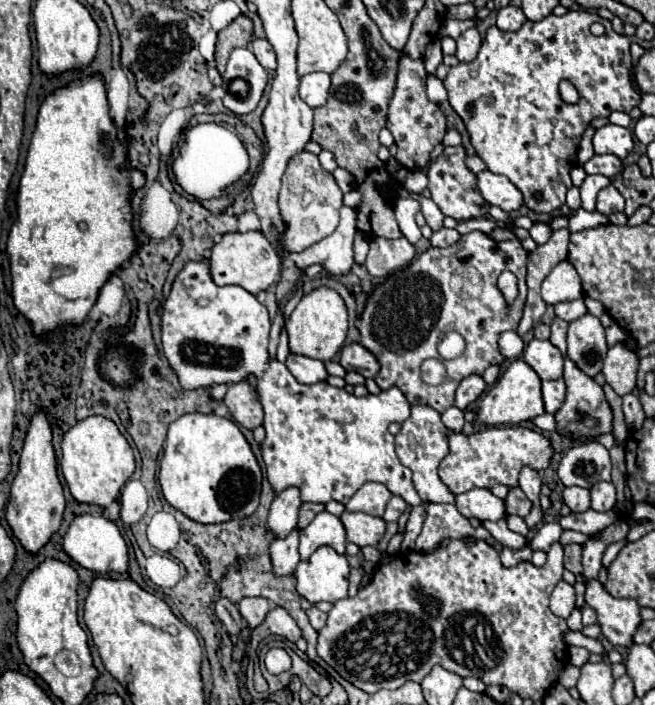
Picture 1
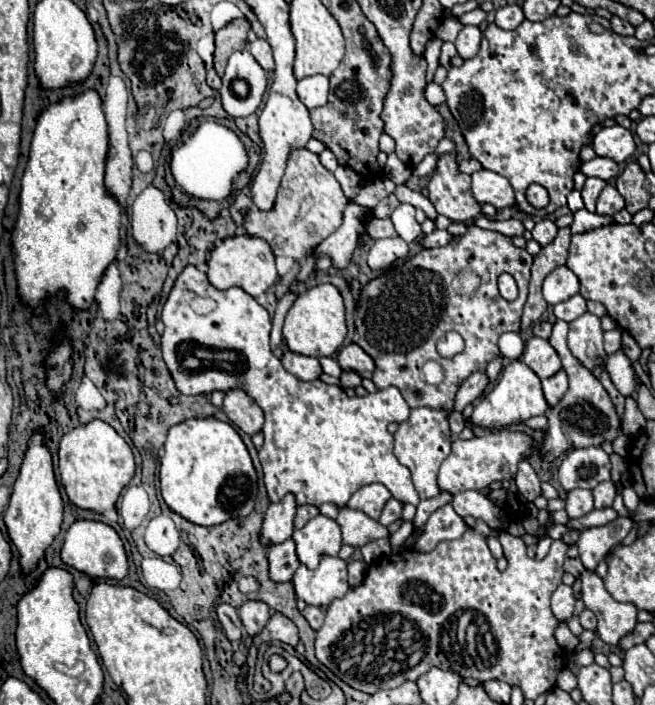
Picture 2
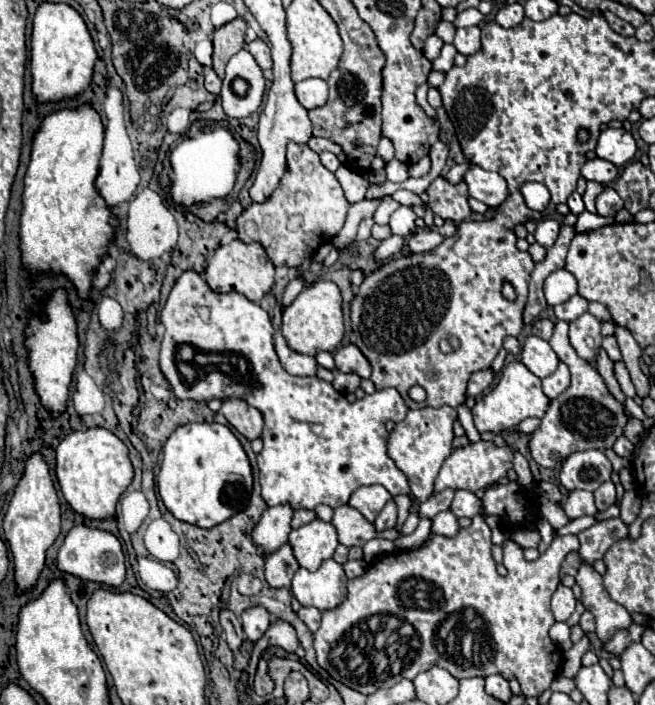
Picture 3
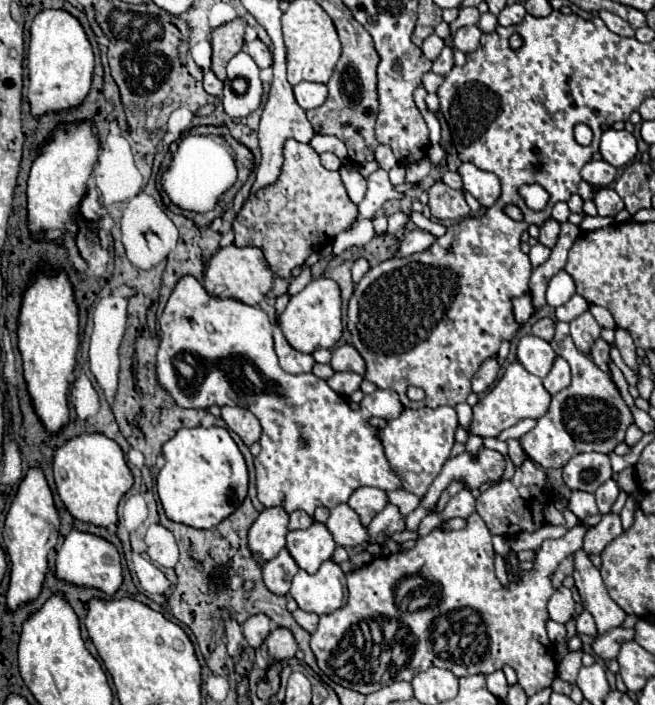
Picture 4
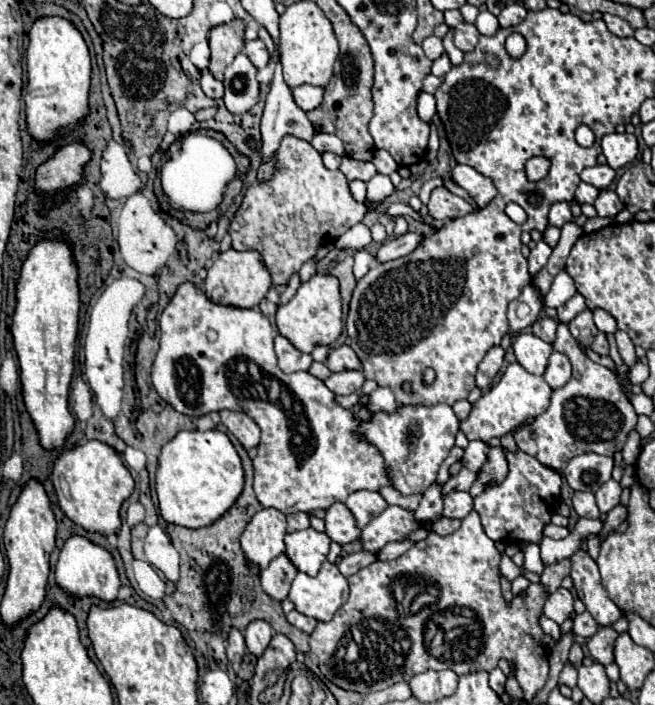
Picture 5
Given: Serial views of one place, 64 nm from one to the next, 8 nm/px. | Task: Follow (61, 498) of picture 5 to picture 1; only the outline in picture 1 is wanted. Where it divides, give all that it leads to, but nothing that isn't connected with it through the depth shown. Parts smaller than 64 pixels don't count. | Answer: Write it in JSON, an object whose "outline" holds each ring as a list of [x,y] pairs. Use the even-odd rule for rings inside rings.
{"outline":[[[88,416],[76,422],[62,440],[62,474],[78,502],[110,506],[134,472],[134,454],[118,426],[106,416]]]}

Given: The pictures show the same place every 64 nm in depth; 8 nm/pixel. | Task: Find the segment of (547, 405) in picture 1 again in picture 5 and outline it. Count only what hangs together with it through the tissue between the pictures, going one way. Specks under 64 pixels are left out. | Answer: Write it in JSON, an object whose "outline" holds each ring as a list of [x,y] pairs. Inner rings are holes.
{"outline":[[[554,352],[554,354],[550,356],[548,368],[546,368],[546,372],[544,372],[544,380],[548,382],[548,386],[550,386],[552,390],[556,390],[556,388],[562,388],[564,384],[568,384],[570,376],[572,376],[570,360],[568,360],[564,354]]]}

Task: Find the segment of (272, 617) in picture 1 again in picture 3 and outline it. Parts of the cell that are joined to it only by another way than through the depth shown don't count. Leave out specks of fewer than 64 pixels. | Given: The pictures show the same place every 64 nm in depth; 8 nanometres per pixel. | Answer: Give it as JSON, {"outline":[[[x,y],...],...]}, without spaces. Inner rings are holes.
{"outline":[[[274,620],[266,630],[266,636],[270,646],[280,646],[286,652],[294,652],[300,646],[296,630],[290,624],[286,624],[286,620]]]}

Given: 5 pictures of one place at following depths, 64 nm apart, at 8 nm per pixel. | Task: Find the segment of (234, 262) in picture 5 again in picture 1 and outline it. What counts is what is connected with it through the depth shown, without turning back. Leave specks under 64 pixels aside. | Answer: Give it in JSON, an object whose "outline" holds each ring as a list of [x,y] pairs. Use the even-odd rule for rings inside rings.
{"outline":[[[260,230],[250,232],[228,232],[220,238],[220,242],[214,244],[212,256],[210,256],[210,270],[212,278],[218,286],[236,284],[248,290],[250,294],[258,294],[262,290],[268,290],[272,284],[280,280],[280,260],[276,248],[268,242],[268,238]]]}

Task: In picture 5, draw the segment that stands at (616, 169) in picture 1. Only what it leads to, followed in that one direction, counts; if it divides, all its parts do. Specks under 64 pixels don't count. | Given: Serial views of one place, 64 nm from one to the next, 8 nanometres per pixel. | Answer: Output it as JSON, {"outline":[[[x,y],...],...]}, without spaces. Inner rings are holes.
{"outline":[[[596,164],[596,166],[590,166],[590,168],[584,168],[580,178],[592,186],[596,186],[598,190],[604,190],[608,188],[612,182],[614,182],[614,176],[616,172],[608,166],[608,164]]]}

